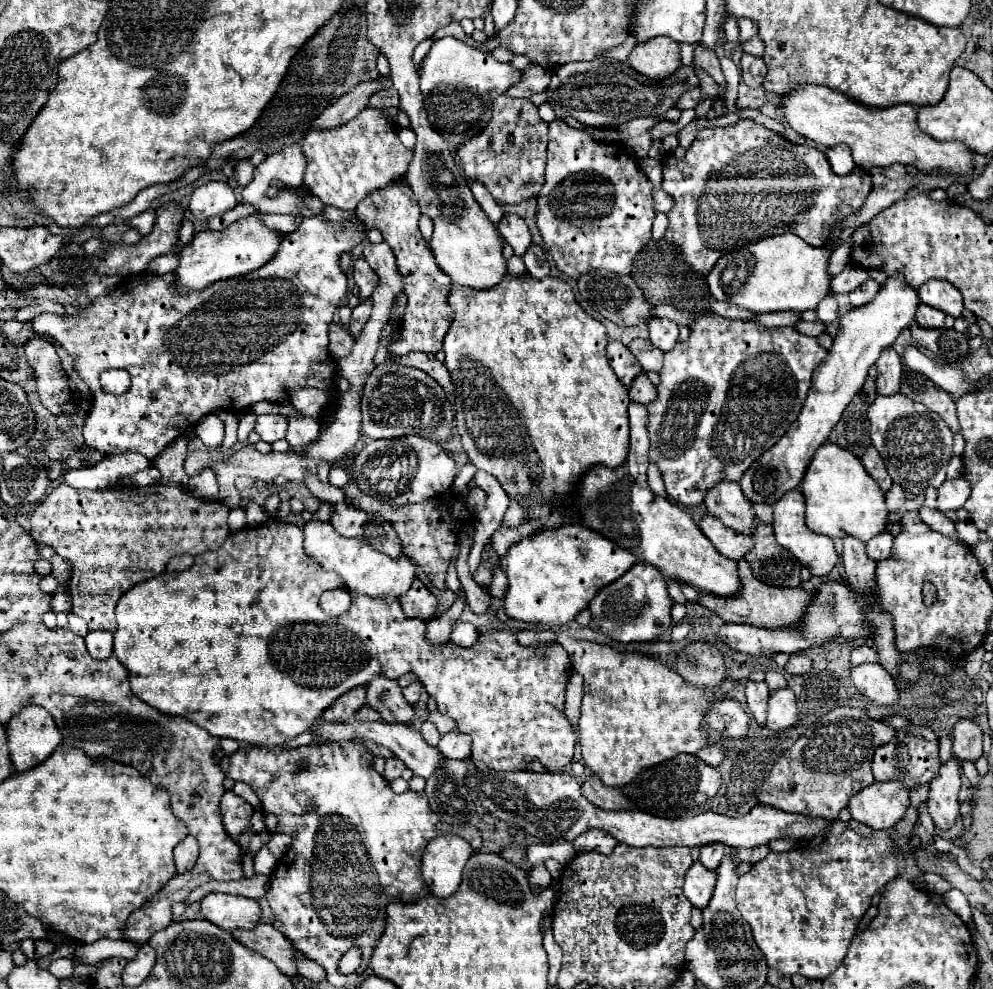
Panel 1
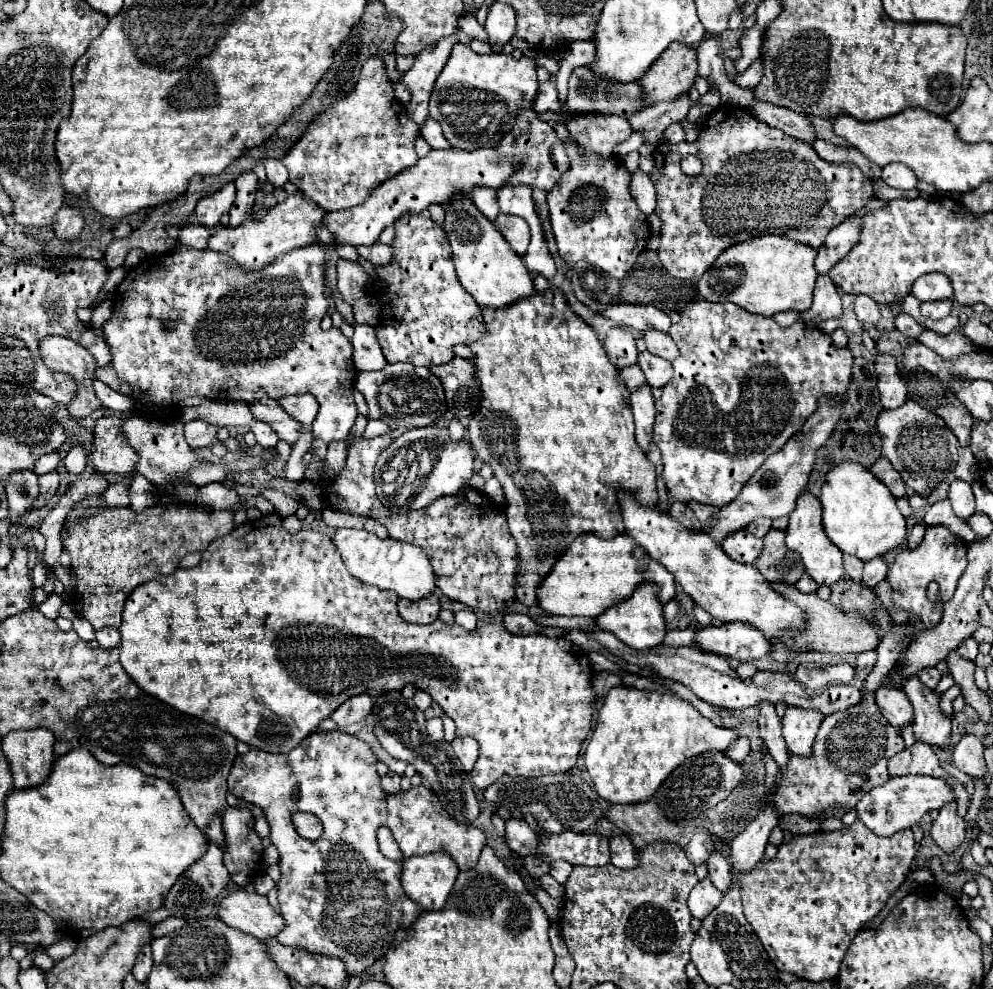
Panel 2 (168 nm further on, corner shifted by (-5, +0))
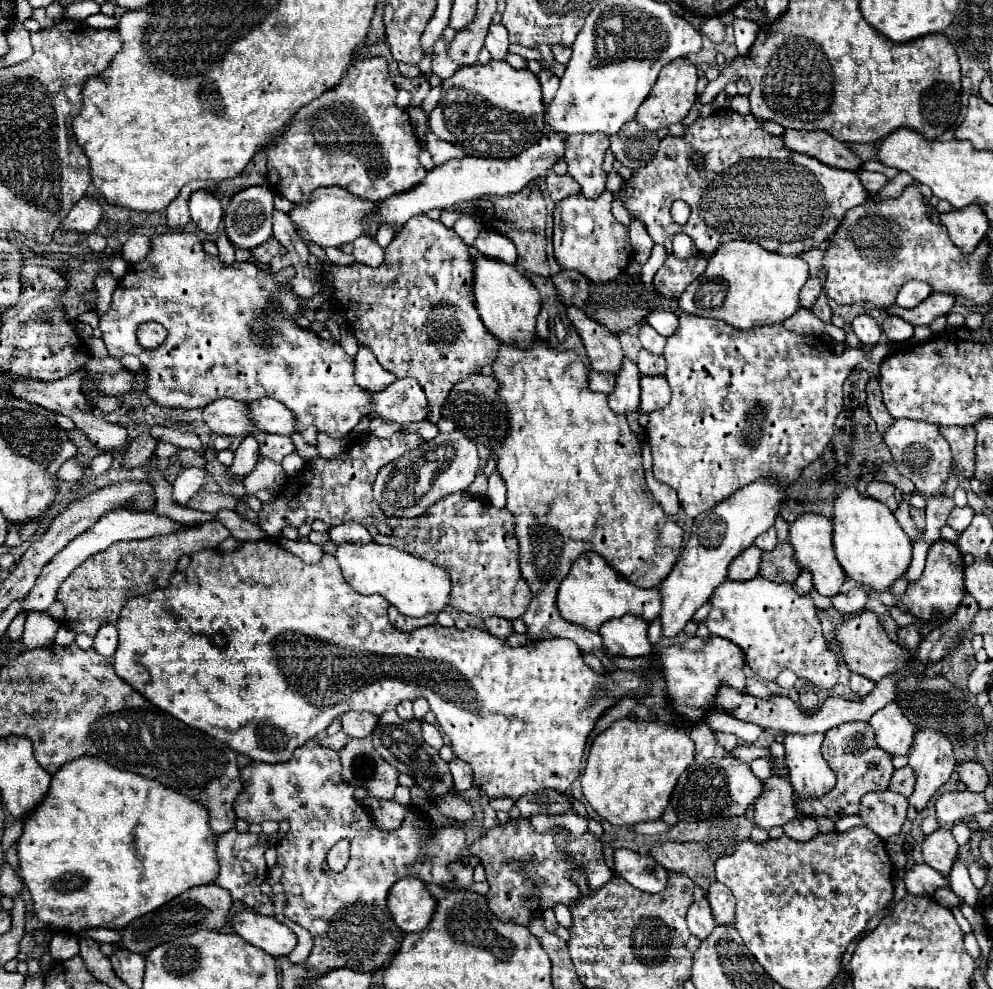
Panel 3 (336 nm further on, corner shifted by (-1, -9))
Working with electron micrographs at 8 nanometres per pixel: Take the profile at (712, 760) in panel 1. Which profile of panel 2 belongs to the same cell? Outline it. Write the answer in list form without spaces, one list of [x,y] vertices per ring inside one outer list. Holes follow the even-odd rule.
[[[739,737],[739,741],[737,741],[737,743],[733,743],[733,749],[729,749],[729,751],[725,751],[725,753],[727,753],[727,755],[731,755],[731,759],[733,759],[733,761],[743,763],[743,761],[747,759],[749,751],[751,751],[749,739],[747,739],[747,737]]]

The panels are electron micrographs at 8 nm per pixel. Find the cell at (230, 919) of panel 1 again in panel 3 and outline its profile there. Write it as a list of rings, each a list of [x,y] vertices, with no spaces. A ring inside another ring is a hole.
[[[253,910],[235,912],[231,918],[231,928],[249,944],[271,956],[289,954],[297,944],[297,936],[285,922],[279,922],[273,916],[261,916]]]

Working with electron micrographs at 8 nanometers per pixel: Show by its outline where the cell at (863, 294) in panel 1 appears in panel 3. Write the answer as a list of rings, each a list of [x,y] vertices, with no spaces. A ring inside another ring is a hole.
[[[859,314],[859,316],[855,316],[855,320],[851,322],[851,326],[853,326],[853,332],[857,334],[857,338],[861,340],[863,346],[875,346],[875,344],[879,344],[881,328],[879,328],[879,324],[877,324],[877,320],[873,316]]]

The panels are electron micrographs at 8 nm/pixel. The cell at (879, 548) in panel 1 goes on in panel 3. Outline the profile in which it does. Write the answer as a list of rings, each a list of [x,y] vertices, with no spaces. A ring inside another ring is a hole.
[[[857,586],[853,590],[849,590],[847,594],[837,594],[833,596],[833,608],[837,608],[839,612],[843,614],[855,614],[855,612],[861,612],[865,608],[865,602],[867,602],[869,594],[863,586]]]

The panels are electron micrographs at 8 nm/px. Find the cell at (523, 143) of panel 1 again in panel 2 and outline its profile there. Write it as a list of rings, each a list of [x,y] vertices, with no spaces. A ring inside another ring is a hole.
[[[531,109],[521,111],[521,115],[517,117],[517,121],[513,125],[513,131],[503,137],[503,141],[497,145],[497,151],[501,151],[501,155],[529,155],[529,163],[525,163],[525,167],[521,167],[521,171],[517,171],[517,175],[513,175],[513,179],[509,179],[507,185],[525,183],[525,185],[531,185],[531,187],[551,191],[559,183],[561,175],[571,165],[569,157],[565,153],[565,147],[559,141],[559,137],[555,135],[553,127],[549,123],[541,121],[537,117],[537,113],[531,111]]]

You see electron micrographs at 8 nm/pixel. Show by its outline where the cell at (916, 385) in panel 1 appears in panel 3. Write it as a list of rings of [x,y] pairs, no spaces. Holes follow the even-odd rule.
[[[951,426],[951,428],[939,428],[939,430],[951,446],[955,468],[963,476],[973,478],[973,472],[975,472],[975,428]]]

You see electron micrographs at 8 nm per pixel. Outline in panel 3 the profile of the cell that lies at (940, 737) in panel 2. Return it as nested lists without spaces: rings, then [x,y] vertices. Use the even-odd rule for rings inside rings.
[[[923,728],[915,734],[913,748],[909,750],[907,758],[909,766],[917,774],[917,786],[909,796],[909,802],[921,810],[935,790],[949,780],[955,768],[953,748],[947,736],[941,736],[941,732],[933,732],[931,728]]]

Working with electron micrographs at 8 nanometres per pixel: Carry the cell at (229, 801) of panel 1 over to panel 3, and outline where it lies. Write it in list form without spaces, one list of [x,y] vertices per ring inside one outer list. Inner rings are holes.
[[[235,828],[229,832],[223,832],[217,836],[217,862],[219,862],[219,876],[215,878],[215,884],[229,890],[233,900],[245,902],[249,908],[253,908],[259,914],[273,916],[273,904],[269,896],[263,896],[259,886],[265,882],[267,866],[263,858],[265,846],[259,840],[257,834],[251,832],[237,832]]]

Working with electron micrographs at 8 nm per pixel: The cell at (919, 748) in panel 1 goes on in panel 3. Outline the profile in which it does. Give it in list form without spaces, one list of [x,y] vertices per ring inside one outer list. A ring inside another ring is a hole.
[[[903,766],[903,768],[897,768],[891,776],[891,784],[889,784],[889,790],[893,792],[899,792],[903,796],[909,796],[915,788],[915,782],[917,782],[917,776],[913,776],[913,768],[909,766]]]

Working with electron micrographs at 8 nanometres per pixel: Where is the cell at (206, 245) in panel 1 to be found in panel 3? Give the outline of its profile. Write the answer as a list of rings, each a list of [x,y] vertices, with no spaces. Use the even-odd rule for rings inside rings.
[[[317,188],[313,190],[313,196],[309,196],[307,202],[293,206],[293,210],[289,212],[289,218],[297,230],[297,236],[307,246],[317,244],[321,248],[329,248],[329,246],[339,248],[341,244],[353,242],[363,234],[375,236],[377,226],[373,222],[365,222],[369,220],[371,210],[373,210],[373,202],[361,200],[341,188]]]

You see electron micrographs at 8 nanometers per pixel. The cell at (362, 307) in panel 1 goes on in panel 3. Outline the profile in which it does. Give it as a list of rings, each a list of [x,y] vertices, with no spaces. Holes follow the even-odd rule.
[[[359,348],[355,356],[355,382],[363,390],[381,390],[393,380],[397,378],[385,368],[381,368],[381,364],[373,356],[373,352],[369,352],[369,348]]]

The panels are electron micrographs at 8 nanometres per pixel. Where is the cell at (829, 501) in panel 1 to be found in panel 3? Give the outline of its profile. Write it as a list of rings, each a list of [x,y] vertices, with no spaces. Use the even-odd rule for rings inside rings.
[[[847,484],[833,498],[833,508],[833,548],[849,578],[873,590],[885,590],[907,572],[911,564],[911,540],[883,502],[863,496],[853,484]]]

